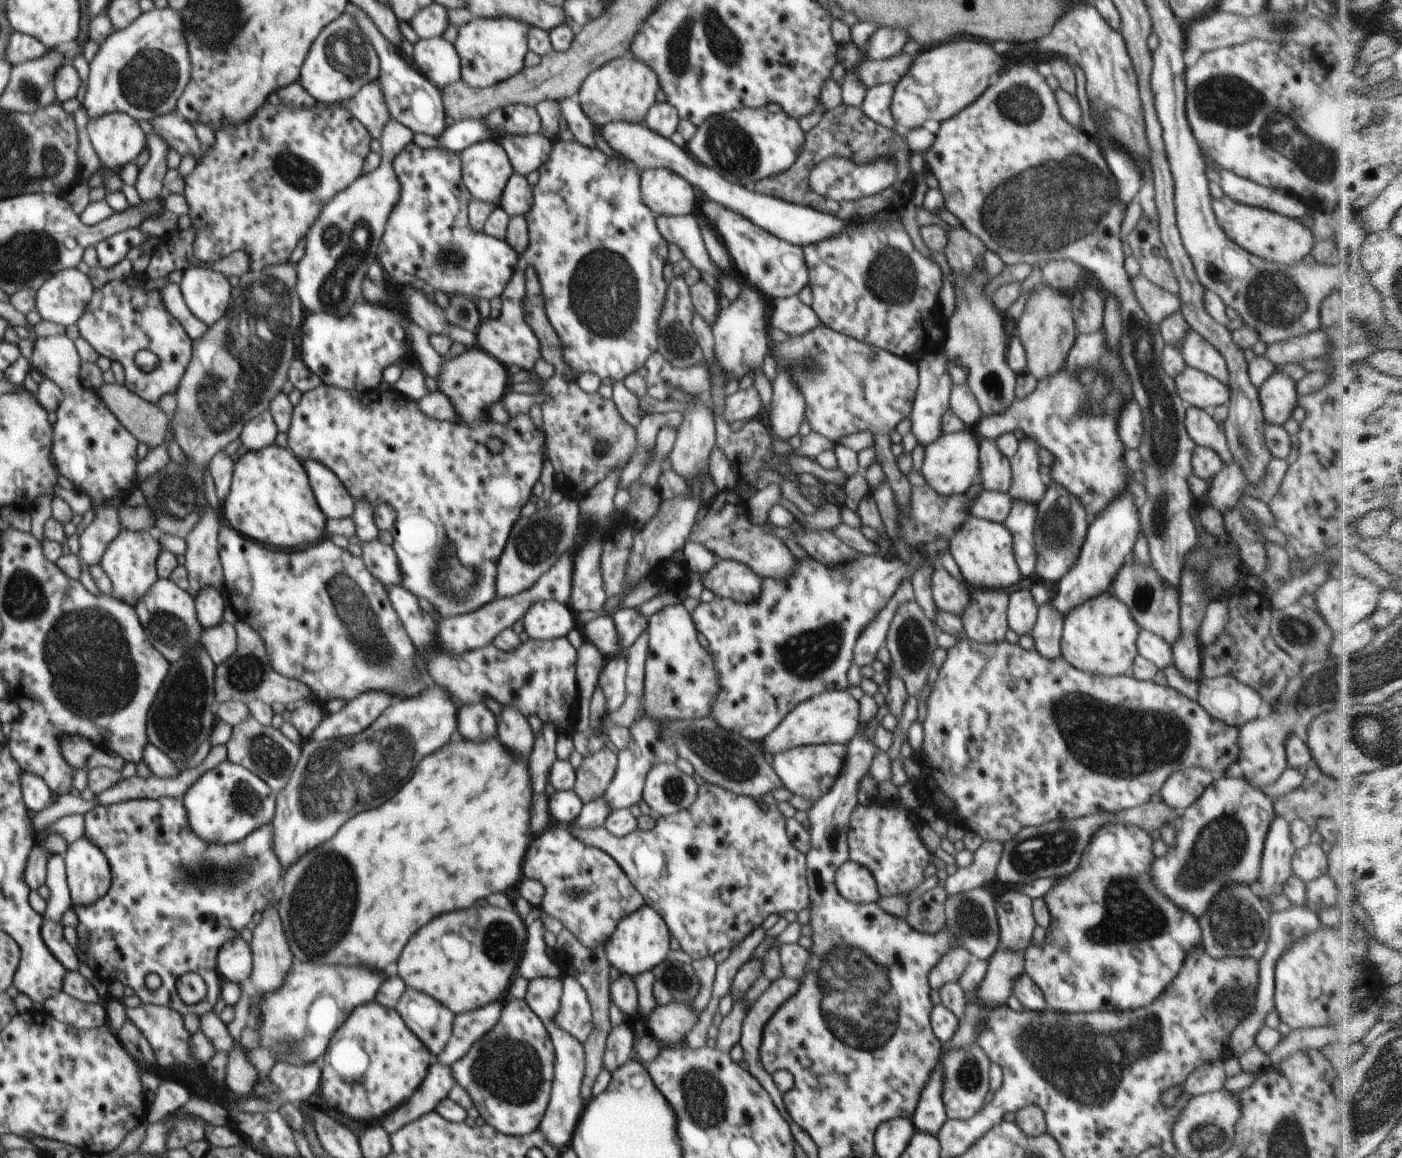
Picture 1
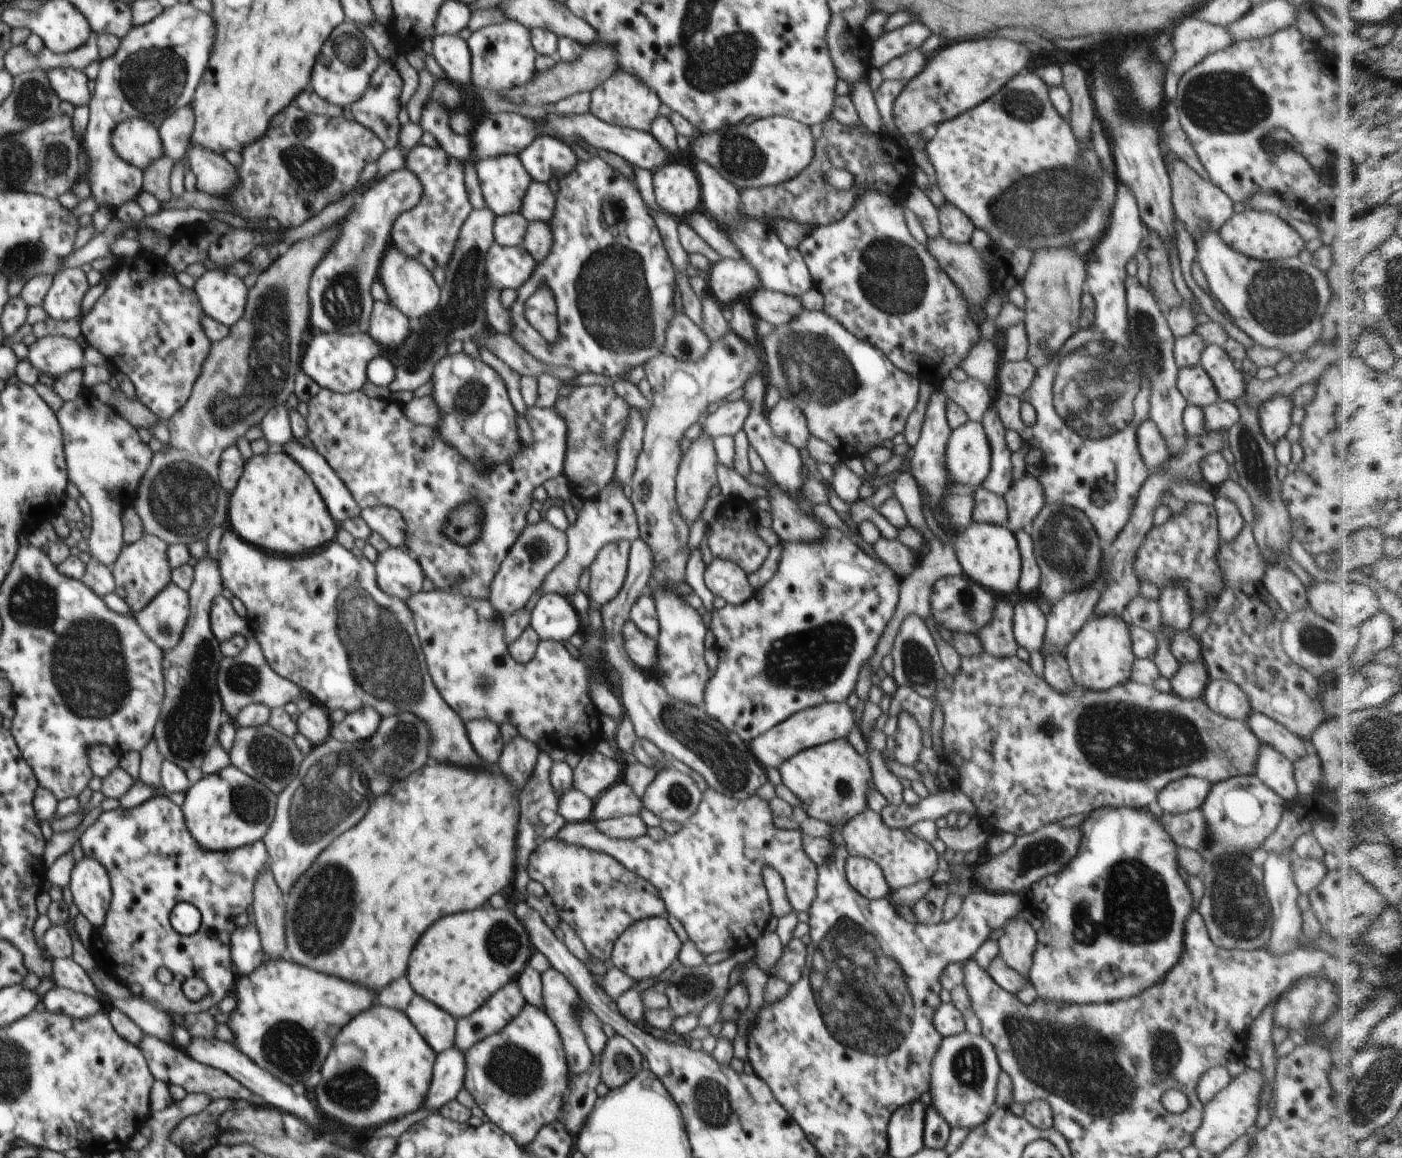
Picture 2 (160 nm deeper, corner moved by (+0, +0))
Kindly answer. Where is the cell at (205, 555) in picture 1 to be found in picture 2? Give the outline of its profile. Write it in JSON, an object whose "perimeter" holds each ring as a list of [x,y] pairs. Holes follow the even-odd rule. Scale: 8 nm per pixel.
{"perimeter":[[[208,557],[194,567],[189,594],[189,617],[181,639],[169,651],[163,651],[165,695],[154,738],[164,760],[185,771],[200,768],[206,753],[220,740],[217,736],[222,722],[223,704],[217,690],[219,662],[224,657],[221,644],[211,631],[210,611],[215,596],[221,594],[223,582],[218,563]]]}

